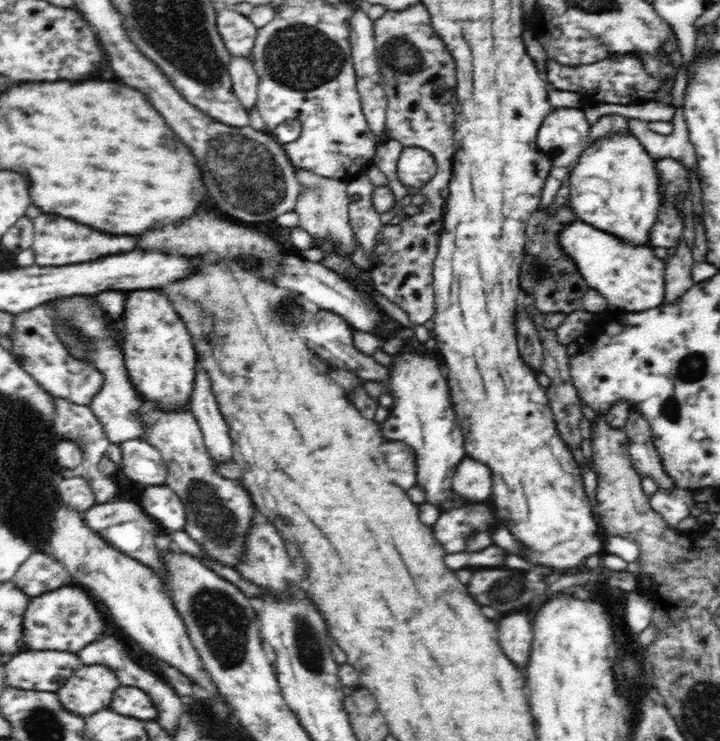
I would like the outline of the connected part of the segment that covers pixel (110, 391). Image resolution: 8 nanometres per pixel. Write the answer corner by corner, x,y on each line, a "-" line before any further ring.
76,294
50,300
48,305
56,309
54,327
58,333
58,340
66,345
72,358
90,362
103,374
102,388
90,402
90,409
111,443
118,444
130,439
145,440
145,423
139,418
138,409
143,405
143,398
129,381
129,374
124,365
123,347
115,342
113,328
105,322
105,312
99,308
98,297
93,295

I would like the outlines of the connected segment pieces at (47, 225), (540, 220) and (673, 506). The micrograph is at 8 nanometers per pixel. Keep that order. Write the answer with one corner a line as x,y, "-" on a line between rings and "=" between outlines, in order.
42,214
34,218
34,243
31,247
34,251
35,264
38,266
66,266
66,264
78,264
78,262
92,262
96,258
107,255
124,254
136,248
134,236
112,236
102,234
90,226
72,222
62,216
=
567,203
552,215
547,209
537,209
527,223
520,285
523,295
531,294
535,300
535,307
544,313
563,312
567,315
585,307
585,297
589,287
579,274
574,261
566,256
559,242
559,233
563,227
567,223
574,223
576,218
=
680,487
674,491
660,489
649,498
649,503
672,529
676,529
684,518
690,516
690,509
697,506
693,497
691,490

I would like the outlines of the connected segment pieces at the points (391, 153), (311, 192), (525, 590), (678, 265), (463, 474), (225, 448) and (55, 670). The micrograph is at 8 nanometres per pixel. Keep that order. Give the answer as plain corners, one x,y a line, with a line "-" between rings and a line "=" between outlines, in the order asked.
383,138
377,146
373,162
380,168
389,180
389,187
397,198
407,194
406,187
402,185
396,174
397,162
402,154
403,144
392,138
=
297,169
296,173
302,187
294,207
294,211
300,216
299,226
313,238
335,244
343,256
350,257
355,250
356,240
349,222
347,183
340,179
324,178
306,169
=
480,568
480,572
472,574
472,580
468,584
468,592
474,596
474,600
482,606
492,606
498,612
511,613
514,608
518,609
524,604
528,604
534,596
542,594
546,590
547,584
543,580
540,582
530,582
526,580
522,570
494,570
494,568
=
684,239
676,246
676,254
665,263
665,291
664,304
673,303
677,298
686,294
696,283
692,279
692,250
688,248
=
468,456
455,468
452,484
453,491
473,504
484,503
492,498
491,470
=
198,368
196,384
190,394
190,409
203,432
204,444
215,462
228,462
233,458
233,442
229,428
222,416
214,394
210,390
208,372
=
23,650
5,664
5,686
57,693
80,666
80,657
73,652

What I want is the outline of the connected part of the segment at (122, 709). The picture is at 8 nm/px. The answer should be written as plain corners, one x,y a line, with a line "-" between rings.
119,686
114,692
110,708
124,717
128,716
140,721
154,720
158,714
156,708
152,706
152,700
140,688
134,686

